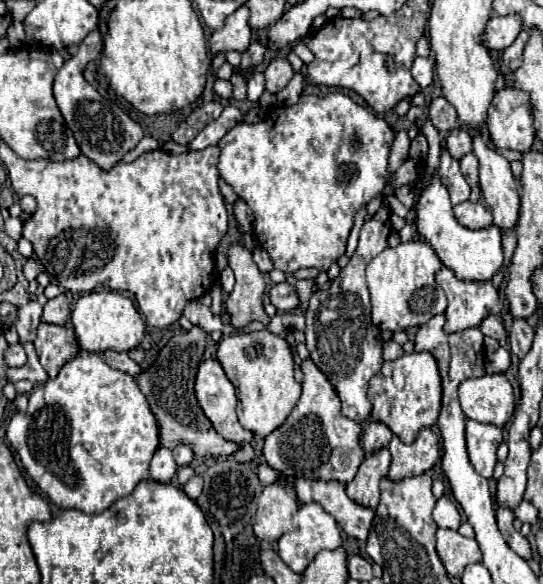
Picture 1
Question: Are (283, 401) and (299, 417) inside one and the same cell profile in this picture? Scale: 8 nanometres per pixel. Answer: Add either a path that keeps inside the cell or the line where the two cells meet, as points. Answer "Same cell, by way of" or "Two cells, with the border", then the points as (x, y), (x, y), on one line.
Two cells, with the border (264, 438), (270, 432), (276, 430), (278, 426), (281, 426), (290, 415), (290, 412), (296, 407), (302, 393), (301, 384)

